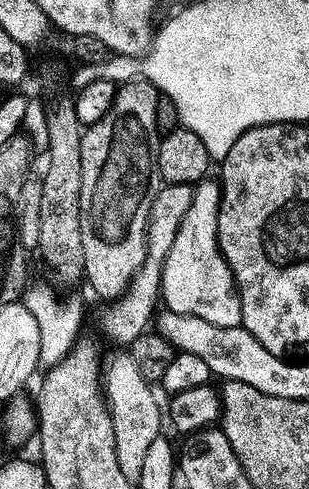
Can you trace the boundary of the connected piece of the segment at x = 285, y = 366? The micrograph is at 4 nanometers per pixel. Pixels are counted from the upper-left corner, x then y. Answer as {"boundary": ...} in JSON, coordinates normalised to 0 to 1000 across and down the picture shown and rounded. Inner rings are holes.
{"boundary":[[[537,636],[508,650],[505,673],[515,683],[544,685],[544,695],[573,720],[660,734],[696,773],[722,771],[735,783],[790,783],[816,791],[822,802],[871,812],[939,816],[942,740],[880,726],[880,718],[848,708],[793,669],[728,673],[689,667],[686,661],[621,642],[563,642]]]}

